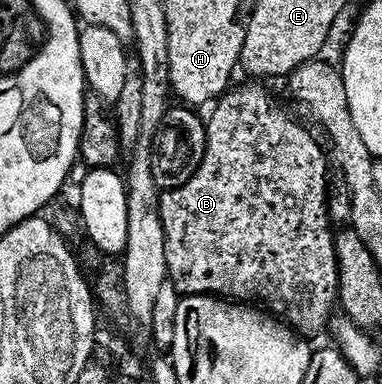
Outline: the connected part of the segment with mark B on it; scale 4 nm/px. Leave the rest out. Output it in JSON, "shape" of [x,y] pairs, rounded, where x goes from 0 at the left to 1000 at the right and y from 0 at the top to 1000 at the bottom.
{"shape":[[[691,224],[631,227],[602,234],[555,281],[558,302],[542,310],[537,354],[537,417],[526,435],[479,482],[455,497],[435,497],[421,513],[421,563],[427,565],[427,607],[437,617],[437,690],[442,727],[463,753],[466,771],[542,768],[576,773],[589,784],[618,784],[631,794],[670,794],[702,818],[743,836],[791,878],[853,870],[866,833],[887,799],[887,711],[882,708],[882,628],[877,599],[861,583],[861,424],[851,417],[851,393],[819,365],[819,352],[798,331],[785,331],[730,271],[691,237]]]}

